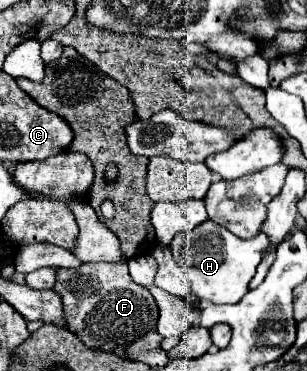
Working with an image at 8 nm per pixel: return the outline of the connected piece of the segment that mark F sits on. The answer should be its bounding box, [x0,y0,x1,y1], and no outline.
[55,262,159,352]

